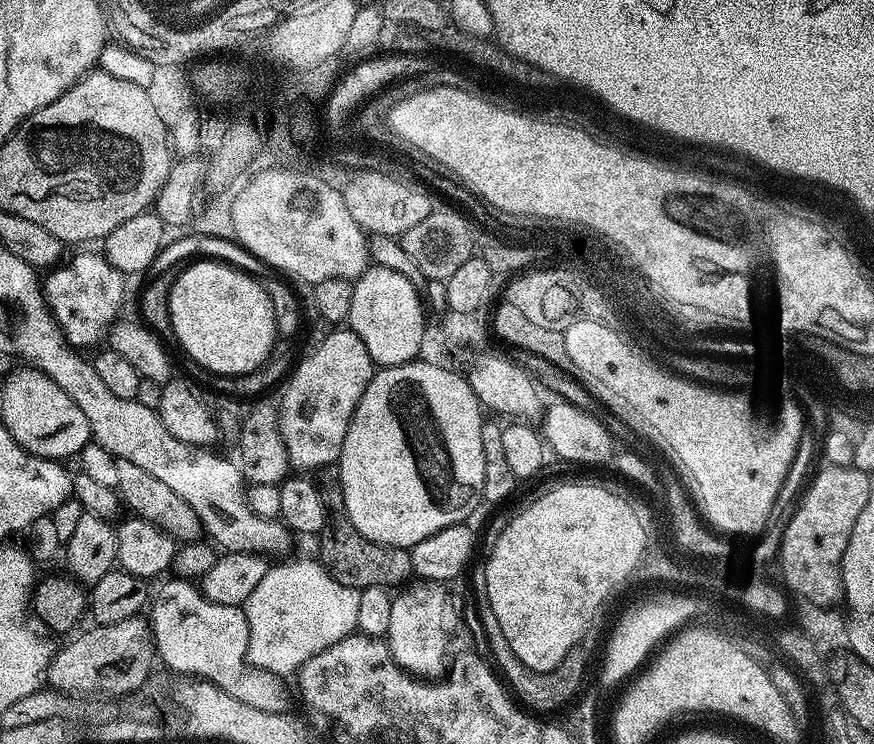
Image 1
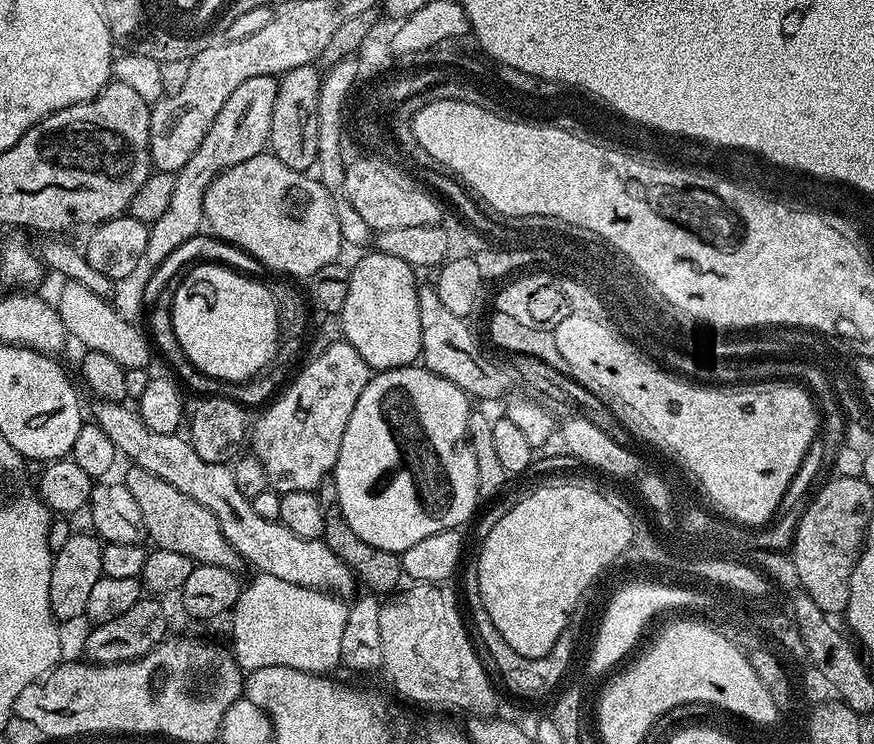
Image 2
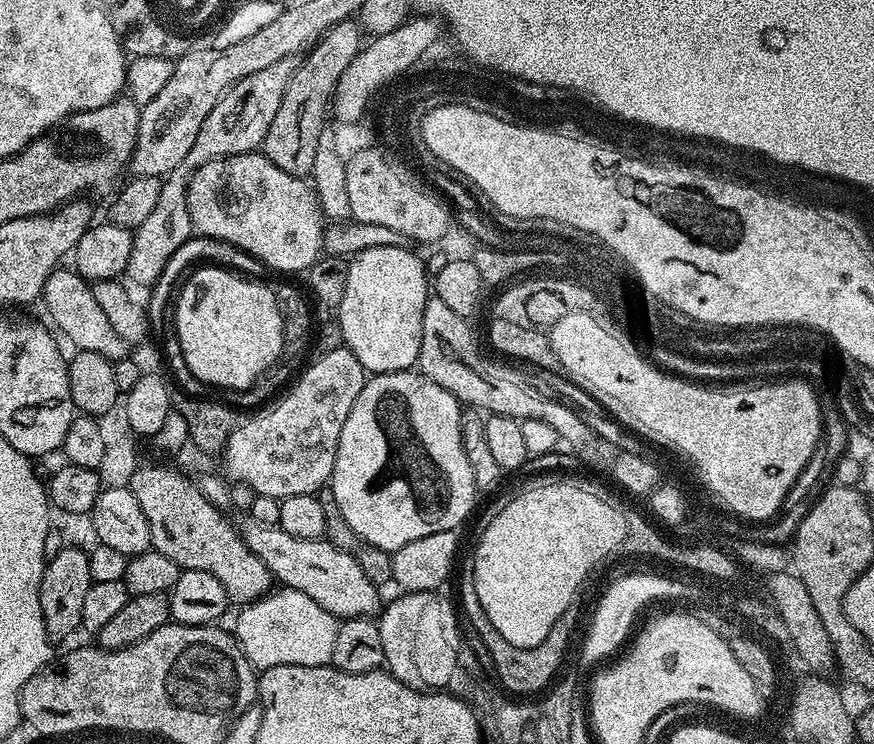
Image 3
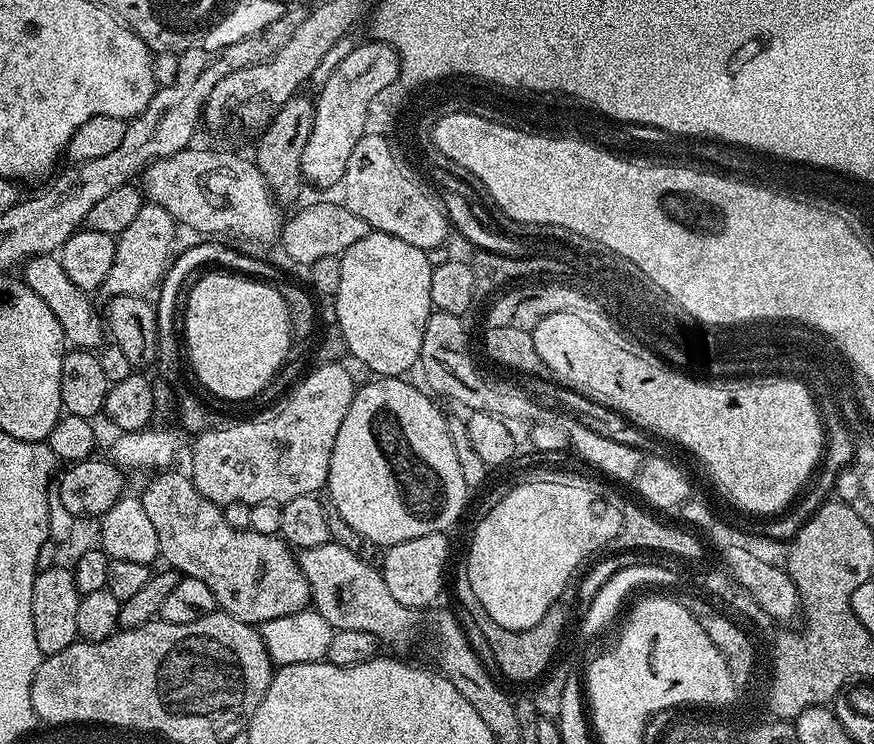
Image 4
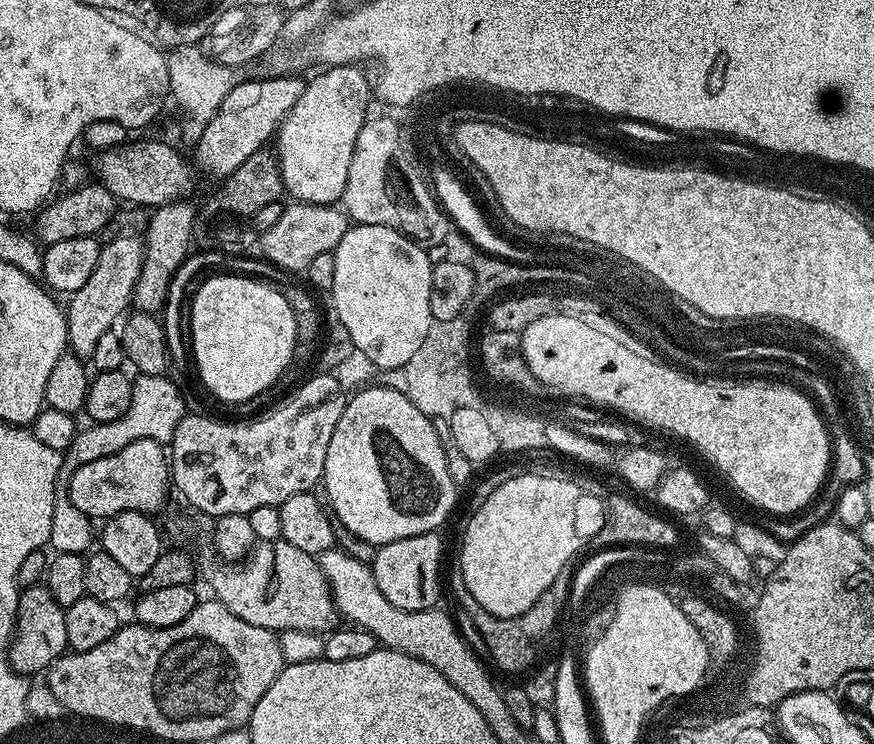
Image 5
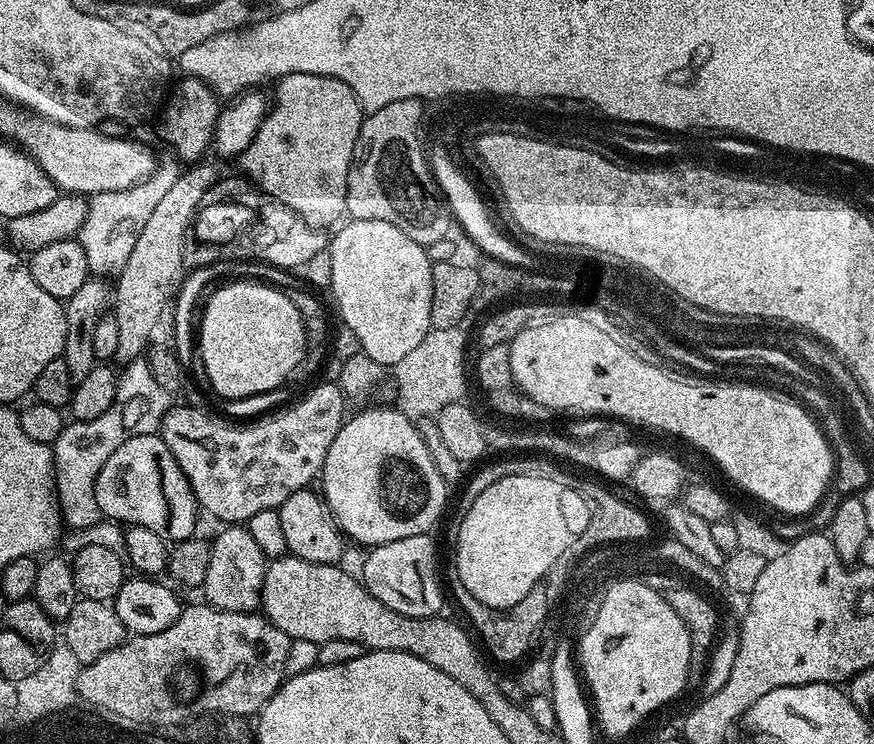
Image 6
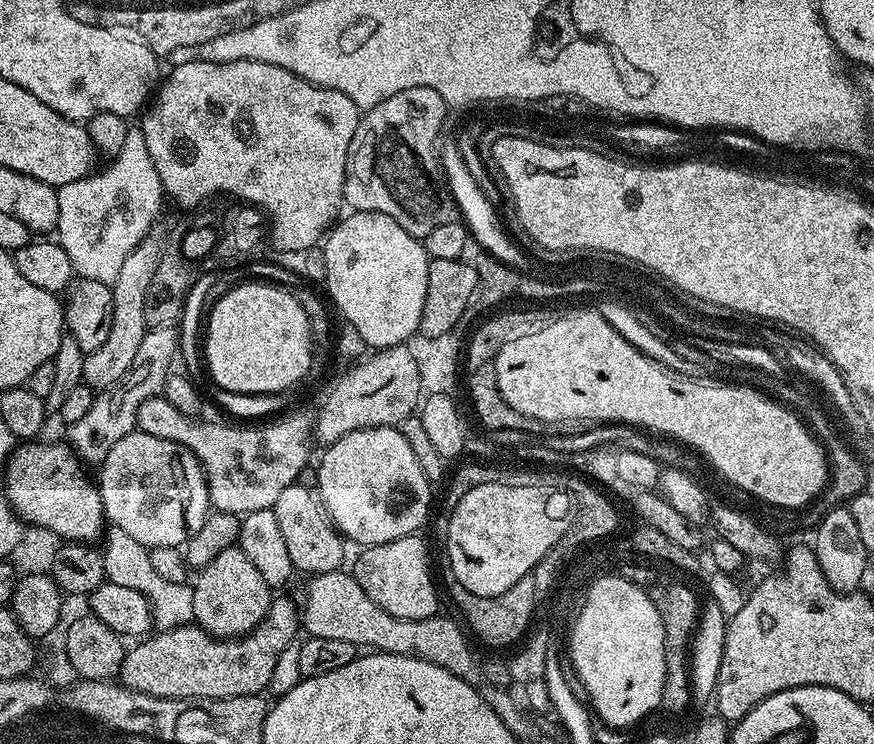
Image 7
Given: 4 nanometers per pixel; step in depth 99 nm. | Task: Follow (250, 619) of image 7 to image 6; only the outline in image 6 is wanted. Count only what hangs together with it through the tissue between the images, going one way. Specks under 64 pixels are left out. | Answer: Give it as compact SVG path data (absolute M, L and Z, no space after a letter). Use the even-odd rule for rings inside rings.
M224 526L216 537L211 537L210 566L202 585L203 599L215 608L227 612L256 612L260 608L260 591L269 561L258 550L258 542L244 526Z

